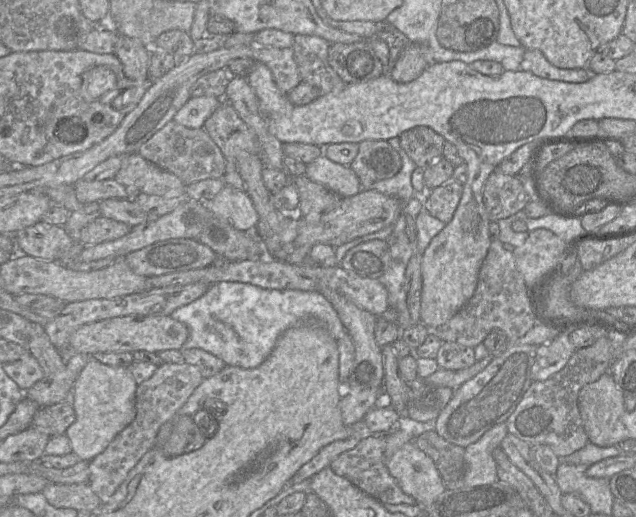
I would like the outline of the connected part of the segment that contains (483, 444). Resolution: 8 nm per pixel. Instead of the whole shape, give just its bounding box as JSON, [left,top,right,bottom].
[464,422,507,487]

